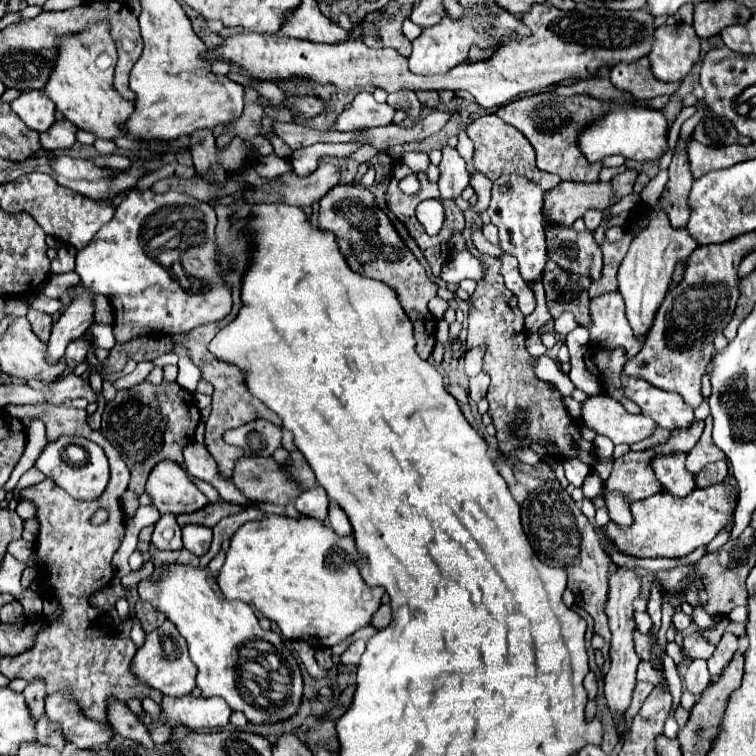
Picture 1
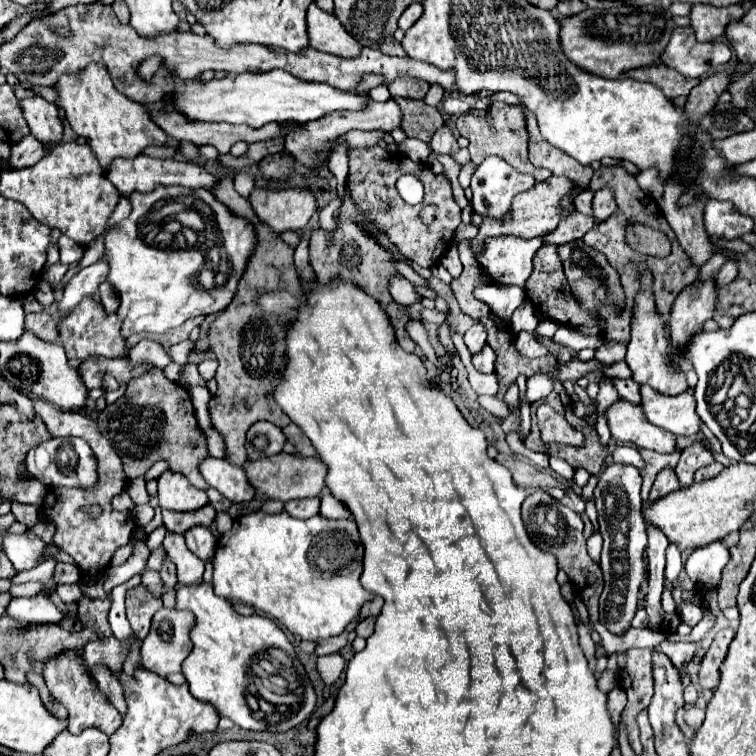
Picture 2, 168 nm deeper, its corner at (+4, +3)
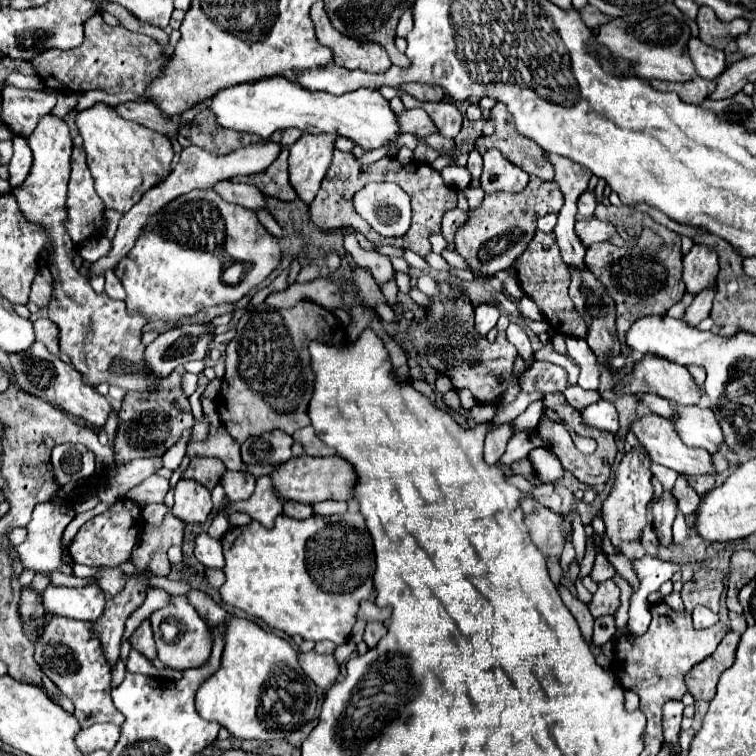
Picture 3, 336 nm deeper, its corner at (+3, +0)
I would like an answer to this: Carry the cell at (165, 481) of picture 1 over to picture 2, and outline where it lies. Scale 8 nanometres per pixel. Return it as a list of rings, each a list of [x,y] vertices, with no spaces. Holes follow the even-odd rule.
[[[168,470],[158,478],[158,498],[160,508],[190,512],[208,504],[208,496],[204,490],[194,488],[184,476]]]

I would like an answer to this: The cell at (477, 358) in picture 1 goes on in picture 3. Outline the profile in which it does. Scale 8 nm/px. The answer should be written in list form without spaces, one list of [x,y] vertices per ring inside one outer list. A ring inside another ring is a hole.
[[[479,305],[479,307],[475,309],[475,331],[477,331],[481,337],[485,337],[485,335],[495,327],[499,315],[501,315],[501,313],[499,313],[495,307]]]

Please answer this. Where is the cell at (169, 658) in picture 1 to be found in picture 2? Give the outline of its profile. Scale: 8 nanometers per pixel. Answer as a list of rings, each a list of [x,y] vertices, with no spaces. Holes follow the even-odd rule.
[[[160,608],[154,618],[152,618],[152,628],[150,634],[146,636],[146,640],[142,642],[142,664],[144,668],[166,676],[172,672],[180,672],[182,662],[186,660],[186,656],[192,652],[192,640],[190,640],[190,630],[196,624],[196,618],[192,612],[188,610],[168,610],[168,608]]]

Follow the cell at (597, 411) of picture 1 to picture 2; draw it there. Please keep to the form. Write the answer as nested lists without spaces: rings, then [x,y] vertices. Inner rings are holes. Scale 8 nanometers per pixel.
[[[618,400],[612,408],[608,408],[606,416],[612,436],[620,442],[634,442],[638,448],[654,450],[660,454],[678,450],[676,436],[650,424],[644,418],[642,406]]]

